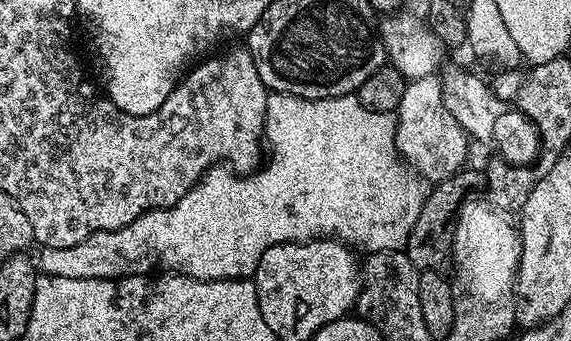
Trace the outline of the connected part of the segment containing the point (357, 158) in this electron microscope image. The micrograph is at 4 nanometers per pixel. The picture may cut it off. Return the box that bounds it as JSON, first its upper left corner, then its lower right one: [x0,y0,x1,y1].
[35,92,423,281]

